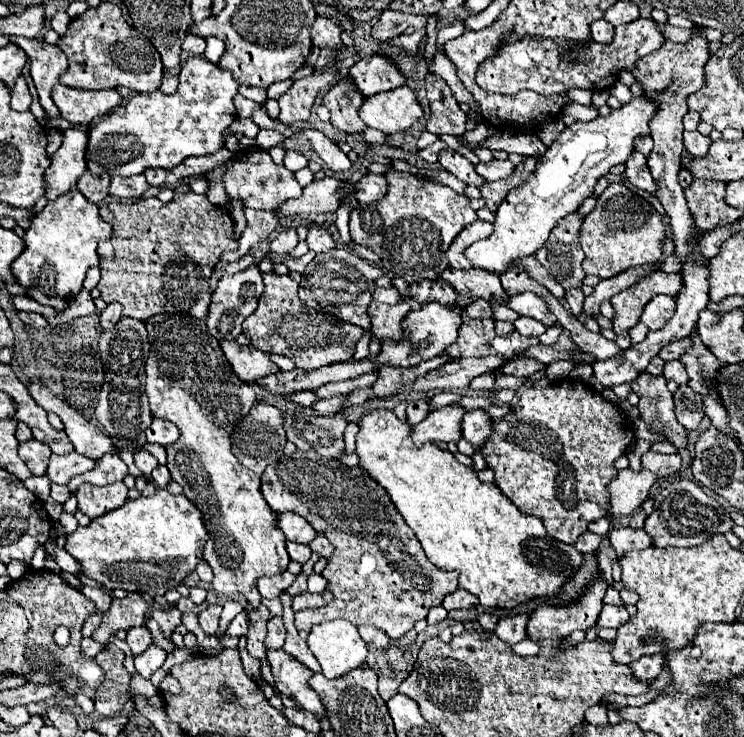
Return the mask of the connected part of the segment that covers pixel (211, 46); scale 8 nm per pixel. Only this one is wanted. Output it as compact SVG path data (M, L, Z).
M207 38L207 48L205 48L203 56L205 56L207 60L211 60L213 64L217 64L219 58L221 58L221 54L223 54L223 50L225 50L225 44L223 44L221 40L217 40L217 38Z

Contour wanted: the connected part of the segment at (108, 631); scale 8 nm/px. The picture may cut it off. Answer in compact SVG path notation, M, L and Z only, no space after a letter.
M131 592L123 600L113 600L111 608L103 614L101 624L93 632L93 640L107 642L109 636L119 630L141 626L145 622L145 608L147 608L147 602L139 592Z

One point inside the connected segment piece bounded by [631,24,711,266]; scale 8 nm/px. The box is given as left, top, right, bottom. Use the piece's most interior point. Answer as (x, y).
(668, 75)

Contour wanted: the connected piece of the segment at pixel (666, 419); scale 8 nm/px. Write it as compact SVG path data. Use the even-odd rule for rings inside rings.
M643 372L637 380L631 382L633 392L639 396L639 412L657 432L665 432L669 442L675 444L679 450L687 446L685 428L677 422L673 412L673 394L665 386L663 376L651 376Z

